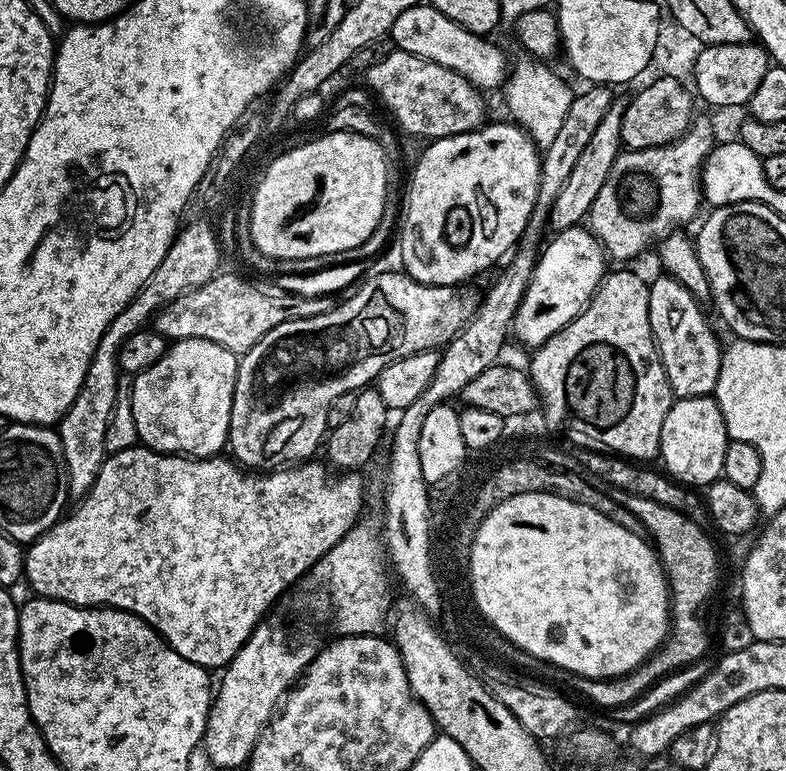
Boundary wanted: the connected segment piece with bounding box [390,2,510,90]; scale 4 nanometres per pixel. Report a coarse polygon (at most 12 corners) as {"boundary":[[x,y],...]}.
{"boundary":[[428,2],[398,14],[399,51],[499,89],[510,60]]}

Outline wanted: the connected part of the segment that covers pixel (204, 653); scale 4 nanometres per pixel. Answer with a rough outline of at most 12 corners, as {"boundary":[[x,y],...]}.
{"boundary":[[137,446],[27,545],[35,595],[223,669],[364,480]]}

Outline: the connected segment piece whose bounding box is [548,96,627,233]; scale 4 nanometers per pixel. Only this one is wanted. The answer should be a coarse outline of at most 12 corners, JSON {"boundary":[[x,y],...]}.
{"boundary":[[612,100],[555,198],[549,229],[587,217],[622,151],[627,101]]}

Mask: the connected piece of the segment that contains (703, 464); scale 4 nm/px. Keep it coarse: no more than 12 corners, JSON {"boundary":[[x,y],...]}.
{"boundary":[[712,396],[677,399],[659,459],[685,486],[721,479],[726,422]]}

